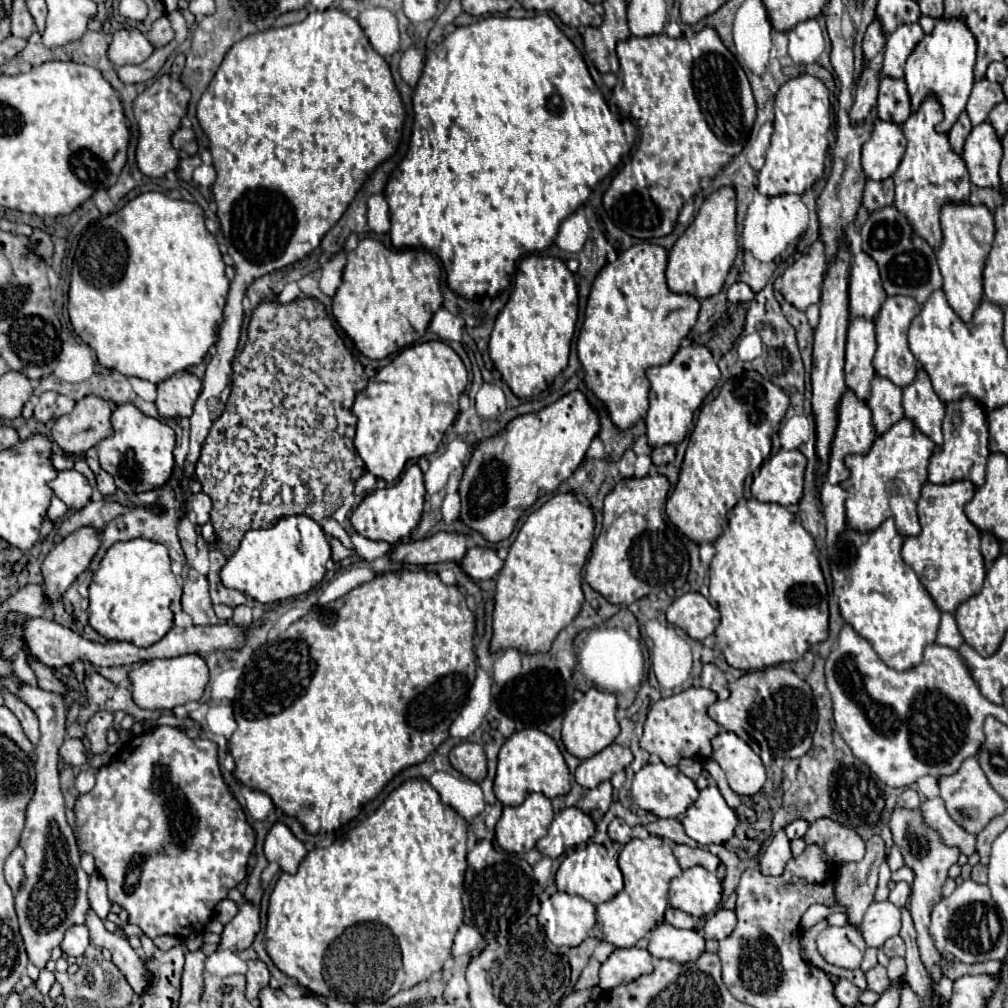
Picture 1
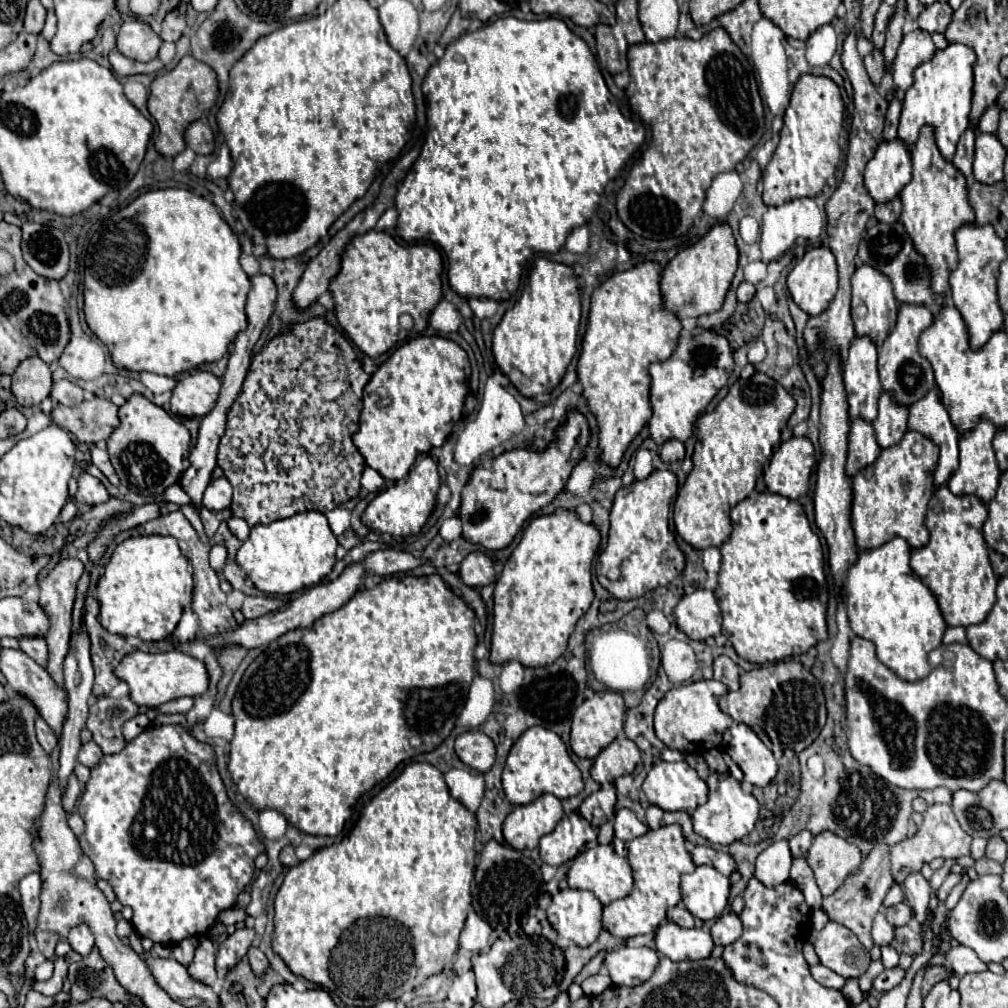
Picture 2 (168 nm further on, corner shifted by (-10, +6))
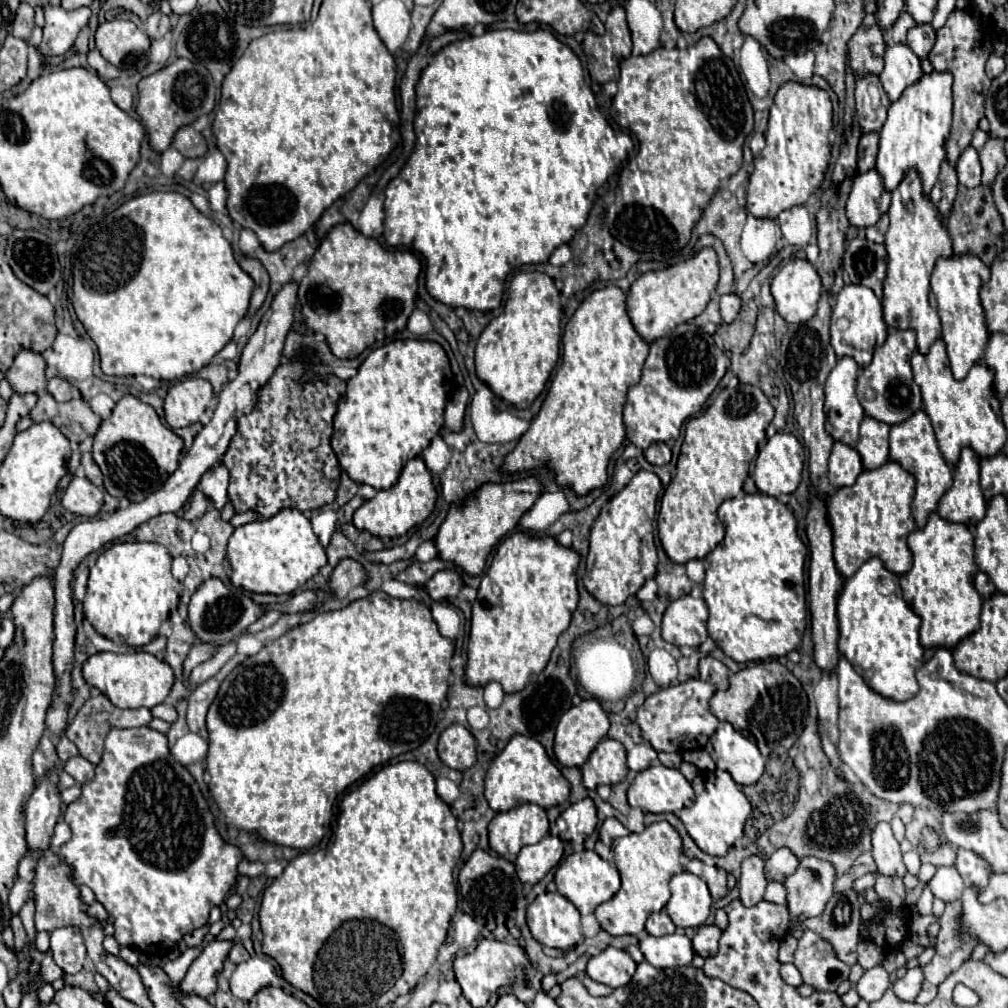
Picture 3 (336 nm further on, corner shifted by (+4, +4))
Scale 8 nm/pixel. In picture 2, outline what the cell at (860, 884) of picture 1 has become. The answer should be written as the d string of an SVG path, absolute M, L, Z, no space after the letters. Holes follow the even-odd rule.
M875 845L875 849L869 853L869 857L861 863L859 871L853 873L833 895L823 899L821 909L827 913L829 921L835 921L835 923L851 929L857 935L857 939L863 943L863 947L871 949L873 947L873 939L871 939L873 917L881 909L885 893L889 891L889 887L893 883L895 881L891 877L891 869L889 869L889 847Z

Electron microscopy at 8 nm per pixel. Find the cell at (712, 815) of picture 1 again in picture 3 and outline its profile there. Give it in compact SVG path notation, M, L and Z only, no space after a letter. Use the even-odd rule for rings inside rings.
M705 771L699 773L691 781L695 789L695 803L679 811L679 819L683 821L687 833L695 841L695 845L707 855L725 855L727 849L743 835L743 825L751 813L751 803L739 789L739 785L731 779L727 771Z

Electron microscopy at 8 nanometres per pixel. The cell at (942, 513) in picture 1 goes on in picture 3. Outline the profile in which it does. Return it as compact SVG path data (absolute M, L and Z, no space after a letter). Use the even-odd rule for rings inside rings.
M931 511L925 527L911 531L907 543L913 553L913 567L901 575L901 589L903 599L921 617L921 645L953 649L965 635L971 635L979 627L983 597L973 583L973 575L977 573L973 535L967 525L947 521L937 511Z

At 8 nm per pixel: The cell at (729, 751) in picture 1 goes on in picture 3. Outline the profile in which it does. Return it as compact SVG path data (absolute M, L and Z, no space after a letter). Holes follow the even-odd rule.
M719 723L719 729L709 737L705 747L713 757L717 769L727 771L739 785L755 785L765 769L755 743L747 741L729 723Z

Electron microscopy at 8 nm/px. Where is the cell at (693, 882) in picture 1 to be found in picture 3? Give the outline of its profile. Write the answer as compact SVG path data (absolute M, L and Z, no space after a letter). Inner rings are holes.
M683 871L671 879L669 889L671 899L667 901L665 909L671 921L683 929L701 927L707 921L713 903L707 883L701 877Z

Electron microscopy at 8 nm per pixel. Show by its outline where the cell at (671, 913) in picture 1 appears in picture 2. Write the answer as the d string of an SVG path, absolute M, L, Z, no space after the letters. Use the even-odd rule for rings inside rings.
M677 903L675 907L671 907L669 911L667 911L667 919L671 921L671 923L675 923L675 925L679 925L679 927L693 927L693 923L695 923L695 917L685 909L685 905L683 903Z

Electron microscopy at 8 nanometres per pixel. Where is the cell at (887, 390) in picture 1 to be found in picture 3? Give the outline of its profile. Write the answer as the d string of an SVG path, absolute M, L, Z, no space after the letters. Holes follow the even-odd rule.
M865 417L855 449L859 451L865 469L881 467L889 459L889 425L873 417Z

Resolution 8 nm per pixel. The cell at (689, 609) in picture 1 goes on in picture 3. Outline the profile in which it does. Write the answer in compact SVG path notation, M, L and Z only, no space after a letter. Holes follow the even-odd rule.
M683 595L663 613L661 633L667 643L677 647L699 647L707 639L707 605L699 597Z

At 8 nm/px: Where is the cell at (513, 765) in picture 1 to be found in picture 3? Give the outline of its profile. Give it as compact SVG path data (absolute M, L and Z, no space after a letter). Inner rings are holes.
M513 735L505 749L491 761L485 775L485 797L493 811L509 811L521 803L537 803L545 809L565 803L569 781L545 753L545 747L527 735Z

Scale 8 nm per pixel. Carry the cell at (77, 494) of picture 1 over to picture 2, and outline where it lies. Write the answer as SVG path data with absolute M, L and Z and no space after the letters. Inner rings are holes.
M89 473L79 475L79 489L77 489L77 495L75 495L77 503L99 505L99 503L109 501L109 497L111 497L109 491L105 489L105 485L99 479L95 479Z

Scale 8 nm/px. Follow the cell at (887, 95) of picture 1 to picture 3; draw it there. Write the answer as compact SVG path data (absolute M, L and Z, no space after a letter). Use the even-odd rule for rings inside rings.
M875 131L863 133L859 141L859 153L857 153L859 171L869 171L869 167L875 167L877 149L879 149L879 133Z

